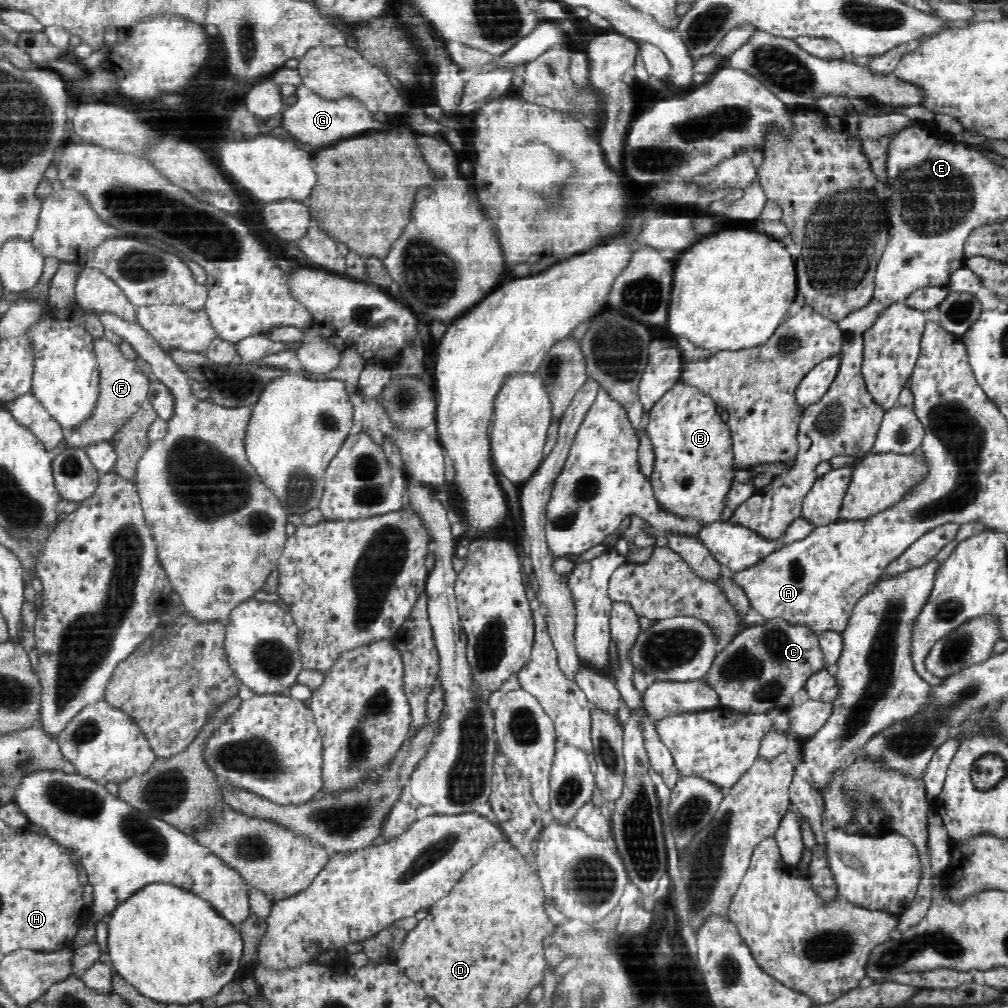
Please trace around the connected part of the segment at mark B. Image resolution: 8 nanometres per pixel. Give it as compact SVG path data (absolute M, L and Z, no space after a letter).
M680 381L650 408L646 428L655 453L655 470L650 480L659 507L668 514L674 514L676 518L695 518L702 527L725 520L722 510L726 510L729 490L734 487L735 474L738 471L734 465L733 440L729 426L722 424L716 405L710 396Z

